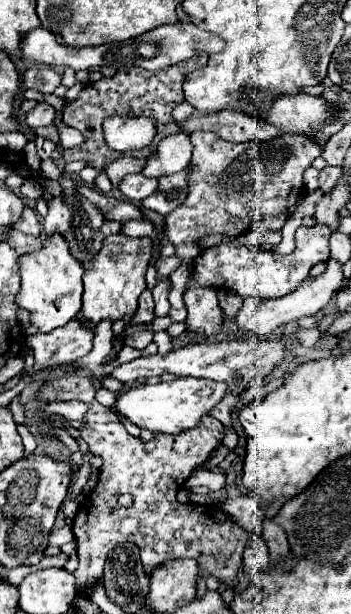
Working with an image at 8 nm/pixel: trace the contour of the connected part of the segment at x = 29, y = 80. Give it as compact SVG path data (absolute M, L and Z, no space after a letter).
M36 65L30 67L24 73L24 87L36 89L40 93L52 93L60 85L60 73L48 65Z

